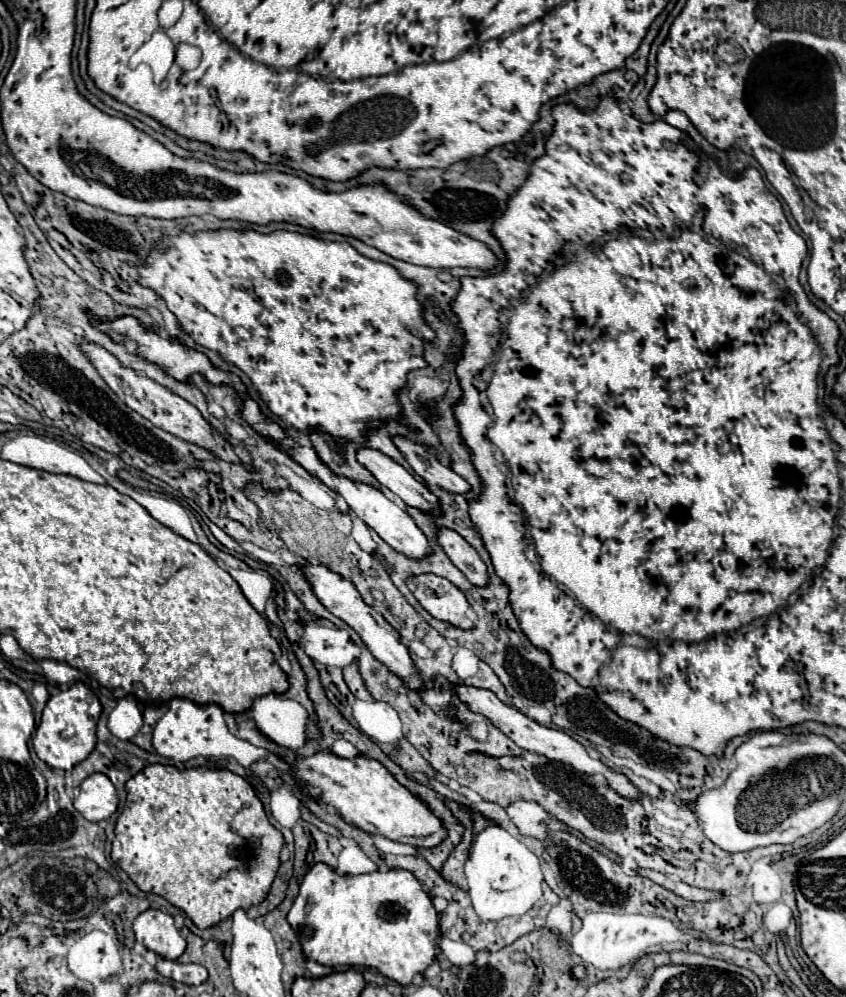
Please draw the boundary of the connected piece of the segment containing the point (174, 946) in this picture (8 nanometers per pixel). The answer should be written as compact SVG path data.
M148 909L134 919L132 927L136 941L144 943L150 951L160 955L162 959L174 961L186 949L186 941L180 937L180 931L176 929L170 913Z

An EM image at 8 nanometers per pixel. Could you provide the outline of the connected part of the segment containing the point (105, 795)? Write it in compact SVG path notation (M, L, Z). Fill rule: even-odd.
M92 773L80 785L80 793L74 799L76 811L88 821L104 821L118 809L118 795L112 781L104 773Z

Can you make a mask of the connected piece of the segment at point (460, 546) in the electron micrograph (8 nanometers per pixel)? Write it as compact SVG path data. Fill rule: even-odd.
M438 527L436 529L436 539L438 545L446 551L446 555L452 559L452 563L468 577L468 581L476 587L486 585L486 565L478 557L478 553L452 529L448 527Z

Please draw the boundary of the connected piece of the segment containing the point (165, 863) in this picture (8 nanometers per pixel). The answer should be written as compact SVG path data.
M148 765L126 783L124 809L116 821L112 861L142 889L156 893L184 911L200 929L226 921L236 909L260 905L280 867L282 833L268 821L252 785L228 769L176 769Z

